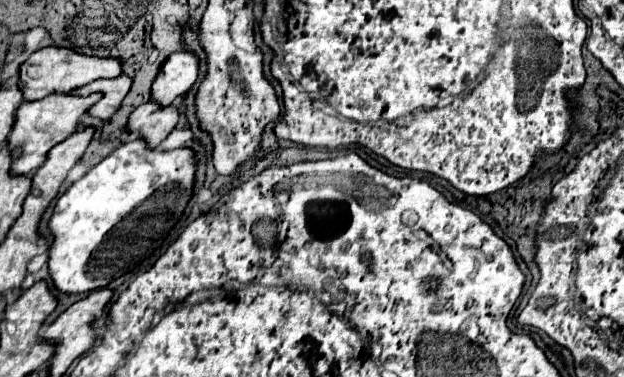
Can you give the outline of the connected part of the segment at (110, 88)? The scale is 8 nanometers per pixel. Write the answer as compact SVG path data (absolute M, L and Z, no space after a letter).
M122 74L118 78L112 80L94 80L78 90L74 90L74 94L92 94L92 92L102 92L104 98L98 102L98 106L90 108L90 114L102 120L110 120L112 114L118 112L118 108L122 106L126 94L132 88L132 78Z

